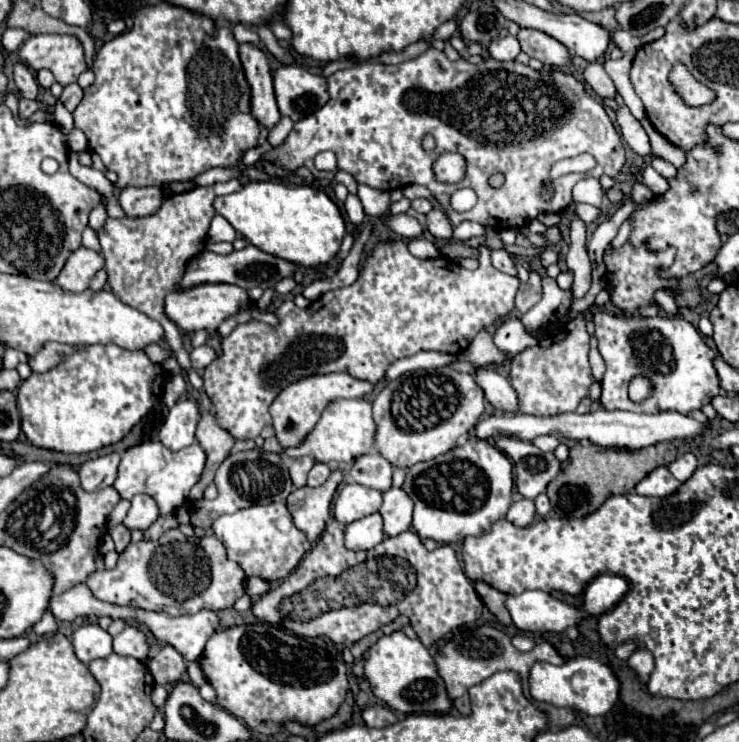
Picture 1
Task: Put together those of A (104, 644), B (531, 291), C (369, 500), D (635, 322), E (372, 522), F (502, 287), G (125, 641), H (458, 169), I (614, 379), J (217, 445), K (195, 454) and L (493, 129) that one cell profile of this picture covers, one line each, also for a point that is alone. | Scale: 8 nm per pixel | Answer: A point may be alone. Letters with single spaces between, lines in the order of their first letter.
A
B
C
D I
E
F
G
H
J
K
L

